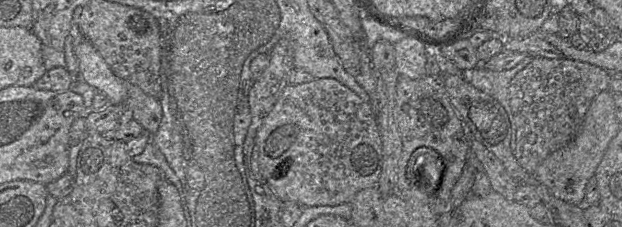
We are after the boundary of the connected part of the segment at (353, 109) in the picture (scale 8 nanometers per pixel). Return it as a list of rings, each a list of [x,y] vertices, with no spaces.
[[[318,78],[301,84],[287,84],[278,100],[264,117],[258,128],[250,156],[250,169],[257,180],[265,182],[282,202],[294,202],[301,206],[338,205],[351,202],[361,190],[376,186],[382,169],[382,140],[379,132],[377,114],[369,102],[363,101],[356,93],[333,78]]]

